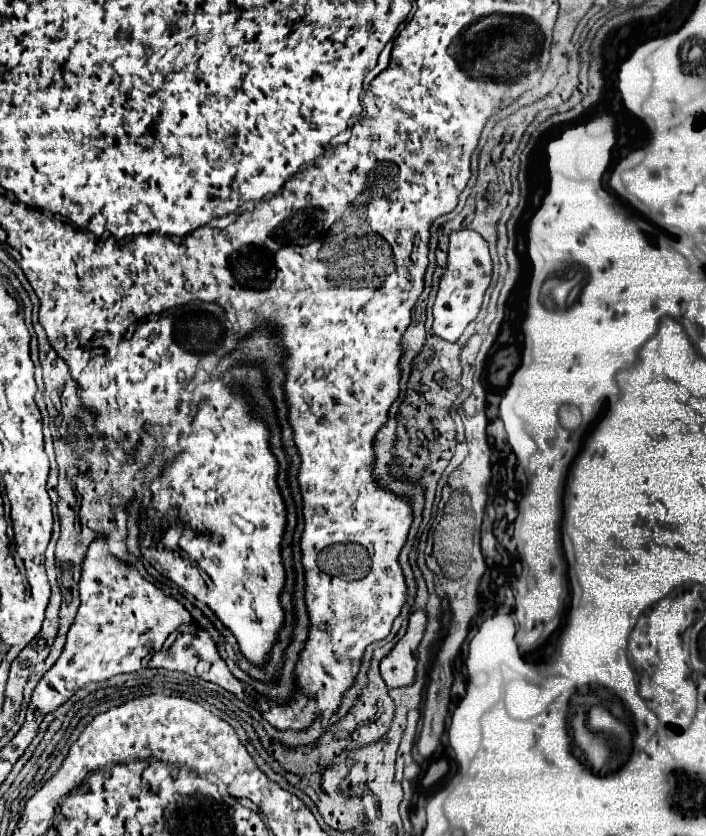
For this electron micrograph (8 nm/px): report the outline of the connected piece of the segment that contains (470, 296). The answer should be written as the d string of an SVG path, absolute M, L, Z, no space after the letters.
M462 229L450 235L450 249L448 249L448 267L442 275L438 297L434 303L434 333L446 341L458 341L462 331L468 327L470 321L476 319L484 293L492 279L492 257L488 251L486 239L472 231Z

